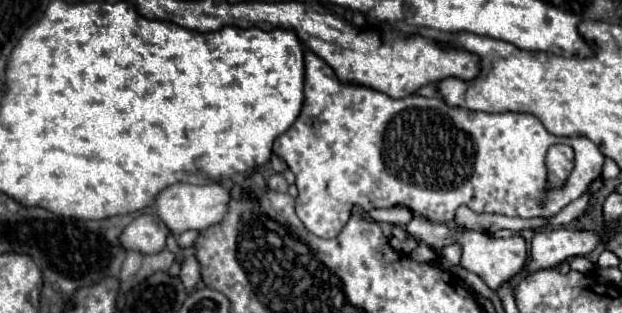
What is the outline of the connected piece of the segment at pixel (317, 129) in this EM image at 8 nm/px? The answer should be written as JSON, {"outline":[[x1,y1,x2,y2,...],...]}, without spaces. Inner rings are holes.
{"outline":[[305,51,305,103,301,109,301,115,297,117,297,121,289,127,289,131,285,131,281,137,277,137,277,141,273,143,273,153,277,153,281,159,285,159,285,163,289,165,289,169,295,173,297,177,297,217,301,219,301,223,317,237,323,239,331,239,337,237,337,233,345,227,347,219,351,217,351,211,355,205,359,205,363,211,369,211,373,207,379,209,389,209,389,207,407,207,413,211,413,215,421,215,429,221,437,221,437,223,449,223,455,217,457,207,467,205,471,211,475,213,501,213,507,217,523,217,523,219,531,219,531,217,551,217,557,211,561,211,567,203,571,203,573,199,581,197,587,187,601,177,601,169,603,169,603,153,599,151,599,147,589,141,587,137,555,137,551,135,543,123,529,113,475,113,475,111,467,111,461,107,453,107,447,105,441,97,421,97,421,95,409,95,403,99,391,99,389,95,375,91,371,87,365,85,357,85,357,83,341,83,335,75,335,71,321,59,317,57,313,51],[555,143,567,143,575,149,575,167,571,171,571,175,567,177,567,181,559,187,551,187,549,179,547,179,547,169,545,169,545,153,551,145]]}

